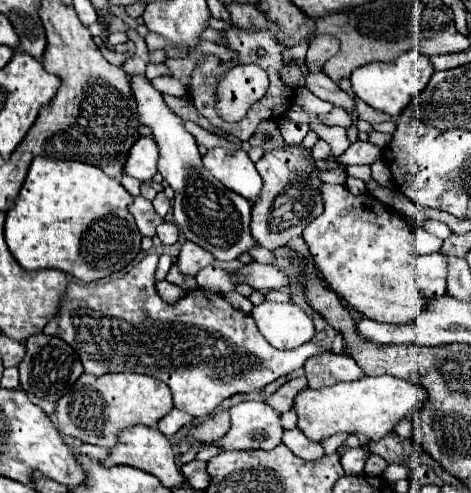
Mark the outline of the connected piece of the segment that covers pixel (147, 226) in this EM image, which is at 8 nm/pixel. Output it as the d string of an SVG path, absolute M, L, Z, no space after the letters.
M142 195L134 199L134 203L130 205L130 213L134 215L140 233L146 235L146 237L154 237L154 235L156 235L156 227L158 227L160 223L164 223L164 219L154 211L152 201L144 199Z

